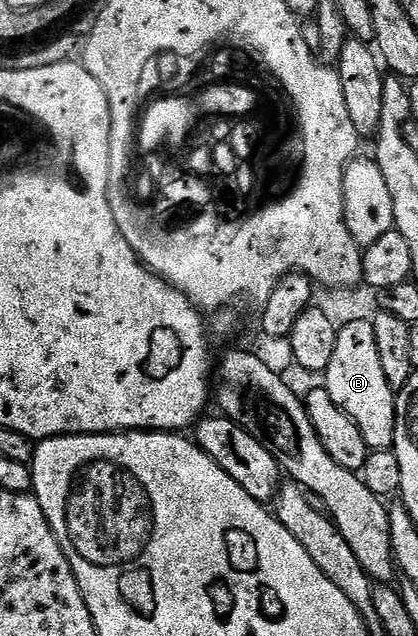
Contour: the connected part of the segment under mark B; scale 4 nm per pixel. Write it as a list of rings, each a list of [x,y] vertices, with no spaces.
[[[356,320],[337,329],[336,348],[332,351],[332,361],[324,375],[324,388],[332,400],[360,428],[364,444],[373,451],[389,451],[396,436],[396,392],[384,377],[380,365],[380,355],[376,349],[376,332],[372,332],[372,321]]]

